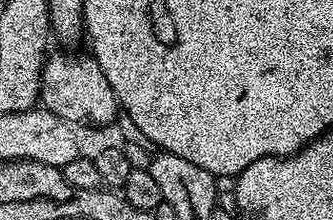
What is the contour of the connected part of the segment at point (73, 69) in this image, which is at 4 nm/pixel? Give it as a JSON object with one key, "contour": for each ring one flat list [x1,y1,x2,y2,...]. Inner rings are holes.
{"contour":[[84,53,81,59,67,59,64,55,49,54,44,73,40,76,39,102,43,110,54,113,62,121,84,127,104,127,121,114,122,108,116,102,114,89,110,89,110,81,106,81,106,73,93,59,91,54]]}

